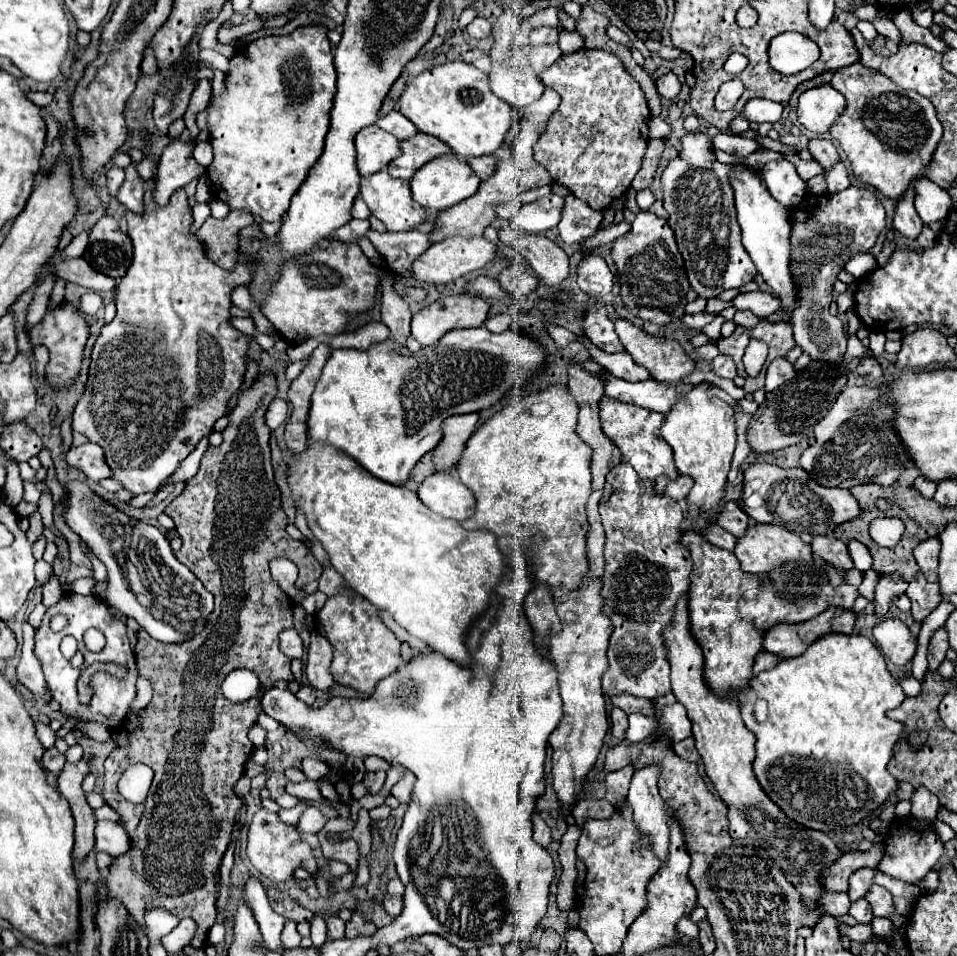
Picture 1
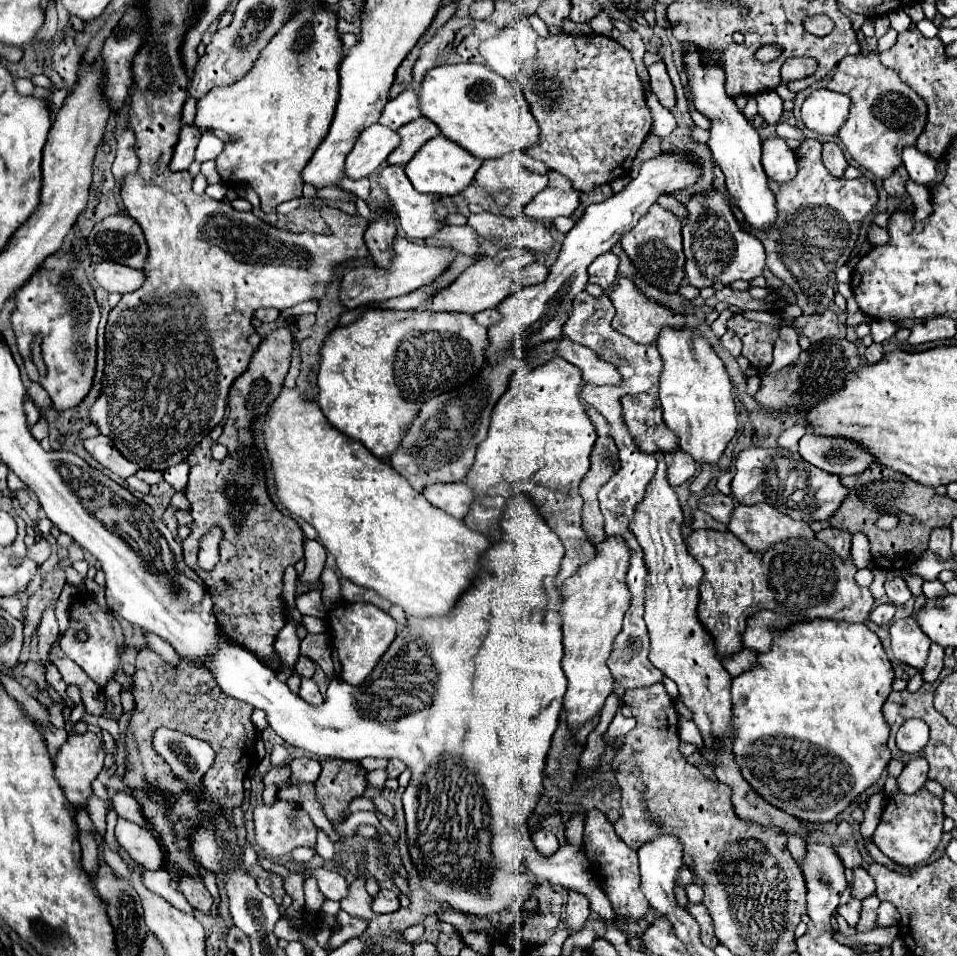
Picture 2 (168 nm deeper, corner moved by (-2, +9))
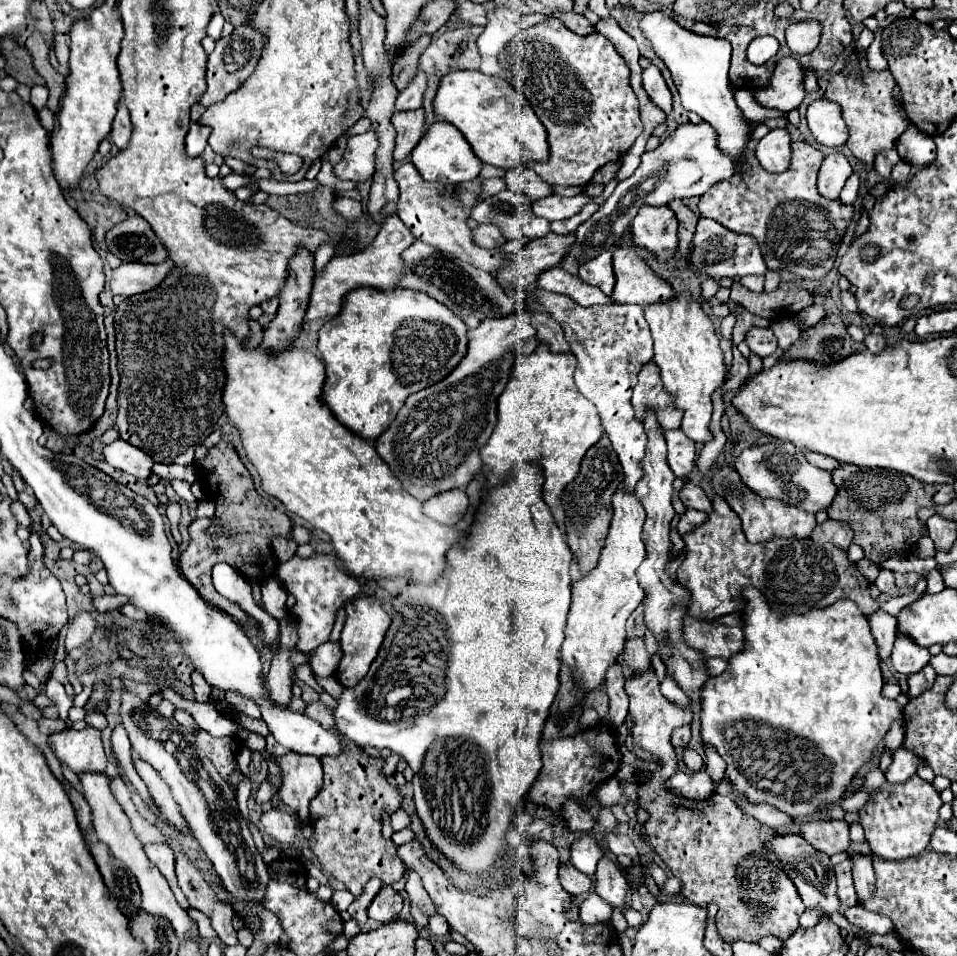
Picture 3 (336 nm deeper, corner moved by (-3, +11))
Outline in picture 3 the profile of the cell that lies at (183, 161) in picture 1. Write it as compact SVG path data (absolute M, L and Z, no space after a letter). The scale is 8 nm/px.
M190 123L190 131L186 135L186 153L192 157L202 155L204 147L208 145L208 137L210 137L210 127L202 125L202 123Z

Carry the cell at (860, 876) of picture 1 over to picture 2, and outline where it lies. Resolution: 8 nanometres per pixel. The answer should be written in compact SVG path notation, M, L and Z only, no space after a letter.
M843 843L843 845L837 845L835 851L839 853L839 857L843 857L843 865L847 869L855 869L855 867L863 865L863 857L861 857L861 853L853 845Z

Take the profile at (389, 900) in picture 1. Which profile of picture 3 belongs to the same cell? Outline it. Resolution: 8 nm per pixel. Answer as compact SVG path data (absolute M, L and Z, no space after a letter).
M382 887L368 907L368 917L380 923L392 921L402 909L402 897L392 887Z

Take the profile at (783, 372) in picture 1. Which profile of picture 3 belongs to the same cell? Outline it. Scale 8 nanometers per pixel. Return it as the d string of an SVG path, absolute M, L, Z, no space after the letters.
M782 319L782 321L774 321L770 325L770 329L774 331L778 345L782 351L786 351L798 337L800 337L800 327L796 325L794 319Z

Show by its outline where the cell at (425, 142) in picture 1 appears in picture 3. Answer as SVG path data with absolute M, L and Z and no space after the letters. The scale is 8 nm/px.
M424 109L416 111L398 111L392 115L392 125L396 129L396 149L394 159L402 161L416 147L420 137L424 135Z

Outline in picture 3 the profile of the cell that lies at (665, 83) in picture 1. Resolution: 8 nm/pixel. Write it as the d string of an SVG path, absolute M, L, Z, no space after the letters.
M650 65L648 69L642 71L642 85L648 93L648 97L664 111L670 113L672 111L672 93L668 91L664 77L660 73L660 69L656 65Z

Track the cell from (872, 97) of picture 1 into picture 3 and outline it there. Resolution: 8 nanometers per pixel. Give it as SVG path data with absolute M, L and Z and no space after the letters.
M860 55L860 65L864 67L862 79L848 79L844 75L834 75L828 81L828 89L826 89L824 97L828 97L830 101L840 105L842 119L846 121L848 131L850 131L846 145L850 147L854 157L872 165L878 151L892 149L896 145L898 137L906 131L908 123L900 117L900 113L892 101L892 95L890 95L896 85L892 73L890 71L876 73L876 71L868 69L866 55Z

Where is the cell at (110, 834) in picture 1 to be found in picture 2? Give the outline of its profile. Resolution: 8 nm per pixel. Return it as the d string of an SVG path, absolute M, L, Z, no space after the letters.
M119 817L115 825L115 837L133 861L143 863L153 871L163 867L163 851L159 847L159 841L145 827Z

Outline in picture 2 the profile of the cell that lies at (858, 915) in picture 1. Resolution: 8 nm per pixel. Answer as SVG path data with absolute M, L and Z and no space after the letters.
M851 897L845 905L841 905L841 907L837 909L837 913L845 917L845 921L849 923L849 927L855 927L855 925L857 925L859 911L861 911L861 901L855 899L855 897Z

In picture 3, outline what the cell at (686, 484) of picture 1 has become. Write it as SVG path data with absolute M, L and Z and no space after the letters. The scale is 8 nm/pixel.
M680 429L666 431L664 437L668 443L668 465L670 465L670 469L680 479L688 477L688 473L694 467L696 443L692 439L688 439Z

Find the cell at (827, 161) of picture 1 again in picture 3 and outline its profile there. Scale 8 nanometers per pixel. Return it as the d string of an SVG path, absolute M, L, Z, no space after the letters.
M842 153L828 155L820 167L818 193L826 199L838 199L838 195L850 175L852 175L852 167Z

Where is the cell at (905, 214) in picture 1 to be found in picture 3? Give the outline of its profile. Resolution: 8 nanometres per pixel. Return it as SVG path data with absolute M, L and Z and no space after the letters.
M894 149L882 151L882 153L878 153L876 159L874 159L874 169L878 171L880 177L888 179L888 177L890 177L890 167L894 167L896 161L900 161L900 157L898 157L898 153L896 153Z

